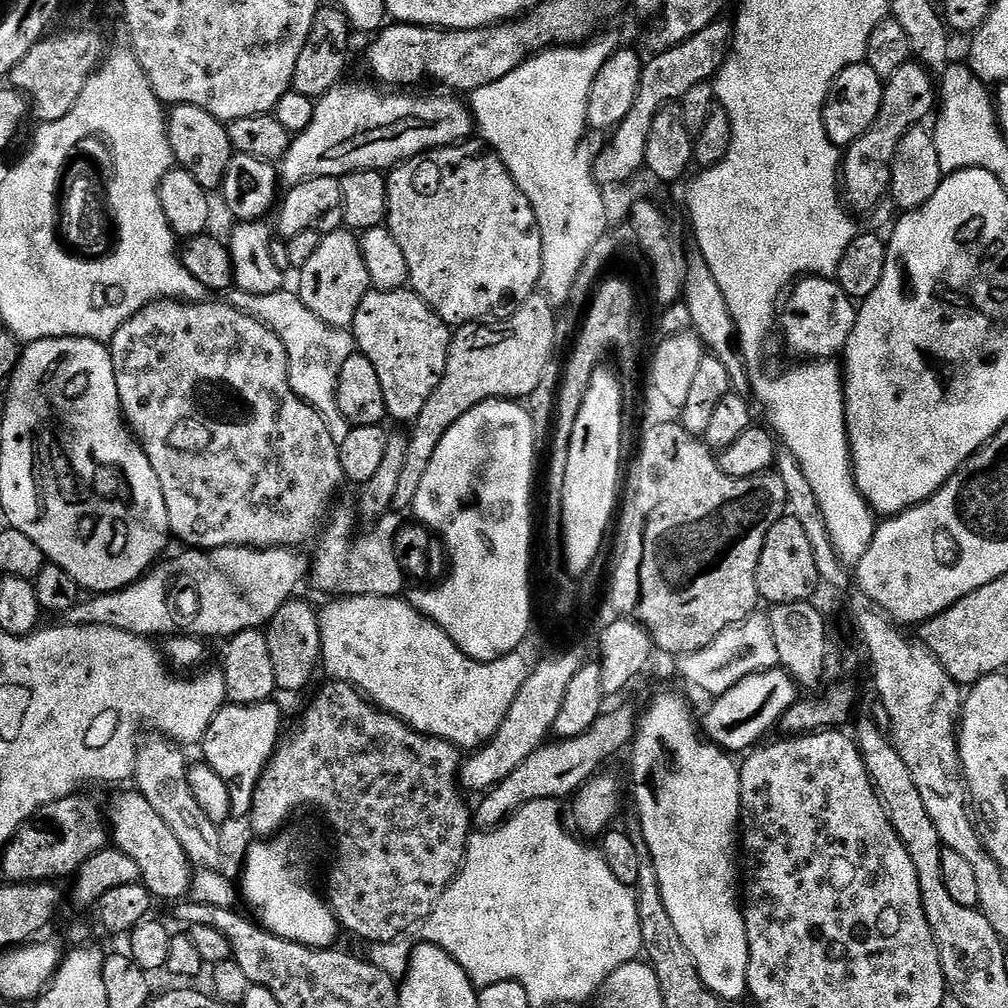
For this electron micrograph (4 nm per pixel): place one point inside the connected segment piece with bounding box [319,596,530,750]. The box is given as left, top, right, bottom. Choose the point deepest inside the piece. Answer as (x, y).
(404, 663)

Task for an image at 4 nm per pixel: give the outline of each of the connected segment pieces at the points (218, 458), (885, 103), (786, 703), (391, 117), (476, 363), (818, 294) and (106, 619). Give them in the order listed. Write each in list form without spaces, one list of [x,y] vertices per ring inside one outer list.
[[[154,300],[142,310],[138,310],[138,314],[134,314],[134,318],[130,318],[126,322],[122,322],[122,326],[118,326],[114,338],[110,341],[110,351],[112,361],[114,362],[114,378],[118,382],[120,408],[124,411],[124,419],[128,427],[132,429],[132,435],[144,447],[146,458],[150,458],[150,466],[154,466],[154,474],[158,474],[158,483],[162,485],[162,498],[166,498],[168,530],[175,539],[177,536],[184,543],[184,546],[192,550],[207,550],[209,548],[296,548],[301,546],[300,544],[306,543],[319,530],[320,523],[323,522],[324,515],[327,514],[328,507],[331,506],[332,499],[336,496],[336,491],[339,490],[340,484],[343,485],[345,483],[342,462],[340,461],[340,445],[334,442],[334,438],[330,434],[330,430],[323,418],[300,396],[294,394],[294,390],[290,386],[290,378],[288,377],[288,359],[286,358],[286,346],[282,346],[282,338],[278,338],[278,334],[274,334],[274,330],[267,328],[261,320],[255,320],[248,313],[240,312],[237,308],[232,307],[231,304],[227,302],[221,302],[221,304],[212,303]]]
[[[909,62],[887,77],[882,94],[878,118],[869,126],[864,136],[847,145],[842,156],[842,199],[853,213],[871,213],[881,207],[880,200],[889,195],[892,186],[892,163],[898,142],[911,128],[923,125],[924,119],[933,115],[938,104],[934,91],[934,76],[923,64]]]
[[[777,666],[750,674],[738,682],[738,686],[730,686],[726,694],[715,697],[712,704],[702,716],[702,732],[707,743],[714,744],[721,748],[723,752],[729,754],[747,753],[757,747],[765,739],[764,736],[771,728],[775,729],[779,725],[781,718],[790,710],[790,706],[798,699],[798,685],[783,668]]]
[[[349,82],[341,83],[339,86],[332,88],[325,96],[319,97],[316,100],[316,109],[314,110],[314,118],[310,122],[310,126],[306,126],[306,130],[295,133],[292,136],[292,145],[286,150],[284,159],[279,161],[278,176],[281,181],[285,180],[285,185],[291,186],[308,180],[311,176],[335,176],[337,178],[350,174],[351,172],[366,172],[369,170],[391,170],[397,164],[402,164],[409,160],[412,156],[418,156],[422,152],[429,152],[431,148],[442,148],[445,144],[455,144],[458,138],[464,138],[468,132],[468,127],[473,127],[474,121],[470,115],[469,109],[466,107],[463,99],[457,98],[452,94],[440,94],[444,96],[412,96],[416,94],[401,94],[396,90],[381,90],[379,87],[371,88],[368,84],[348,84]]]
[[[534,294],[519,310],[497,319],[495,322],[477,322],[461,324],[452,332],[452,341],[448,344],[446,370],[442,382],[434,386],[434,394],[422,406],[422,414],[411,421],[409,432],[406,432],[408,445],[404,459],[402,475],[394,493],[393,509],[411,509],[414,498],[418,498],[418,486],[430,467],[430,458],[438,450],[438,442],[474,406],[486,403],[487,400],[523,401],[538,386],[542,370],[553,363],[557,309],[551,300],[543,294]]]
[[[805,276],[791,285],[783,301],[778,316],[778,332],[784,335],[785,346],[794,355],[800,356],[796,358],[808,362],[826,360],[843,353],[844,343],[850,338],[850,330],[854,330],[857,311],[857,305],[835,279]]]
[[[153,567],[133,584],[119,588],[116,592],[102,592],[81,599],[66,613],[67,623],[114,626],[123,632],[149,638],[157,638],[163,632],[171,633],[172,600],[168,597],[168,572],[160,567]]]

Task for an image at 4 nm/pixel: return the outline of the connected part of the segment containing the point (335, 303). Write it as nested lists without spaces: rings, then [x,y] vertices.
[[[345,227],[321,235],[318,251],[310,257],[306,266],[298,269],[298,276],[301,302],[310,306],[310,311],[318,314],[318,318],[332,328],[351,329],[354,314],[358,314],[358,306],[362,306],[362,298],[366,298],[372,288],[370,270],[366,270],[366,260],[362,258],[357,233]]]

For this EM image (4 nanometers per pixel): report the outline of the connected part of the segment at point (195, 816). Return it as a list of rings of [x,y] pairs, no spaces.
[[[145,735],[136,750],[135,791],[141,792],[146,802],[150,802],[150,807],[162,817],[162,822],[170,826],[174,838],[182,842],[182,850],[186,850],[188,859],[197,869],[219,869],[222,828],[206,818],[202,806],[198,806],[194,799],[188,778],[190,760],[184,757],[185,749],[170,739],[151,735]]]

